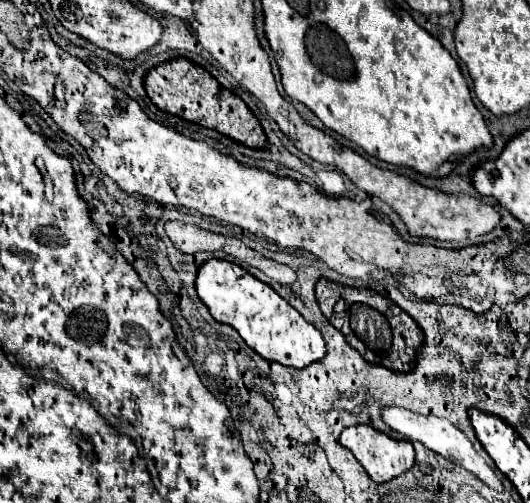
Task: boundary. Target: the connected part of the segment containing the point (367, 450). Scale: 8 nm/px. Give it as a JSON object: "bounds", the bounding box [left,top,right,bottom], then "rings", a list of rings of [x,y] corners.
{"bounds":[340,425,414,483],"rings":[[[354,425],[344,429],[340,435],[340,443],[354,453],[354,457],[366,469],[370,479],[376,483],[390,481],[414,465],[414,449],[410,441],[396,441],[386,433],[374,429],[372,425]]]}

